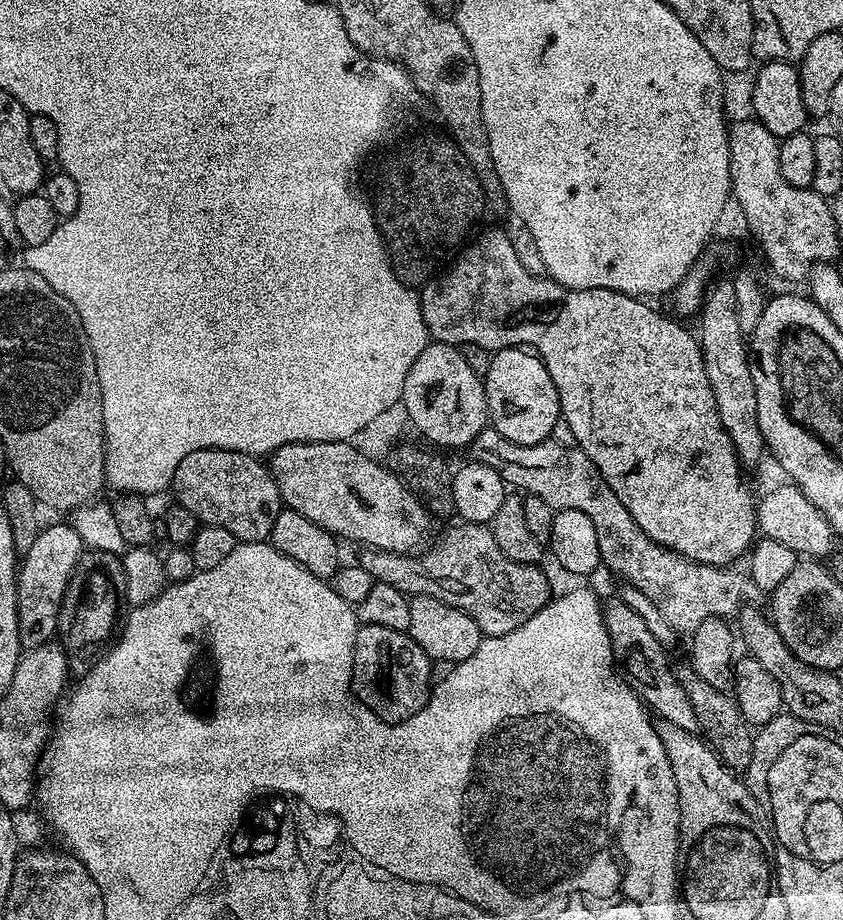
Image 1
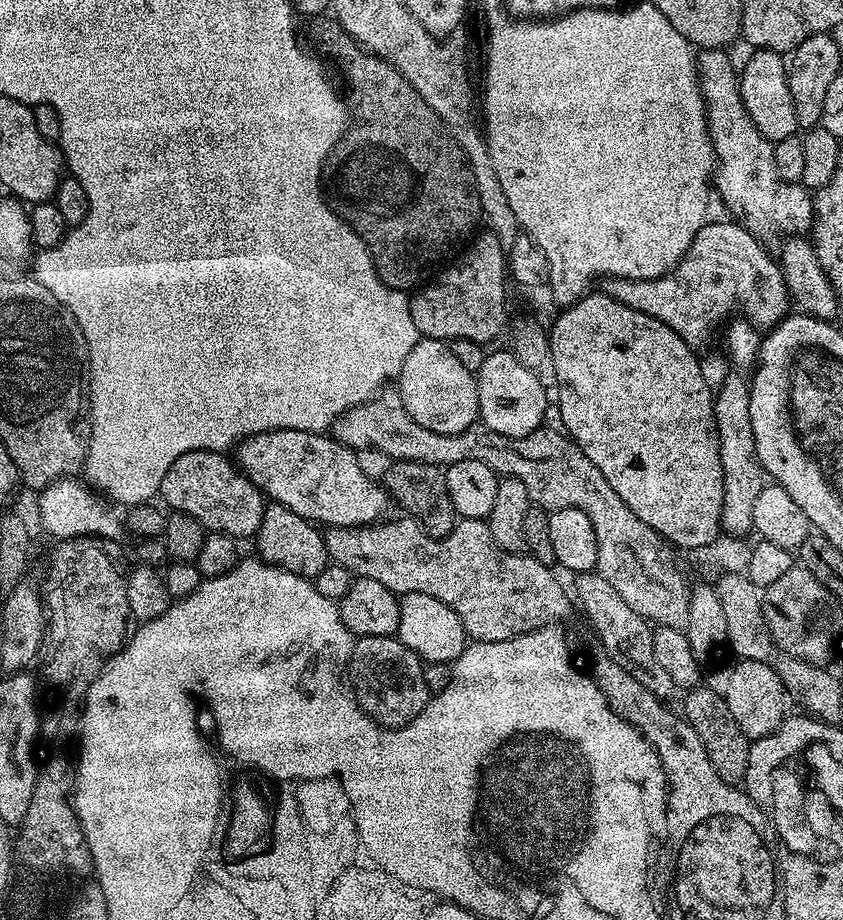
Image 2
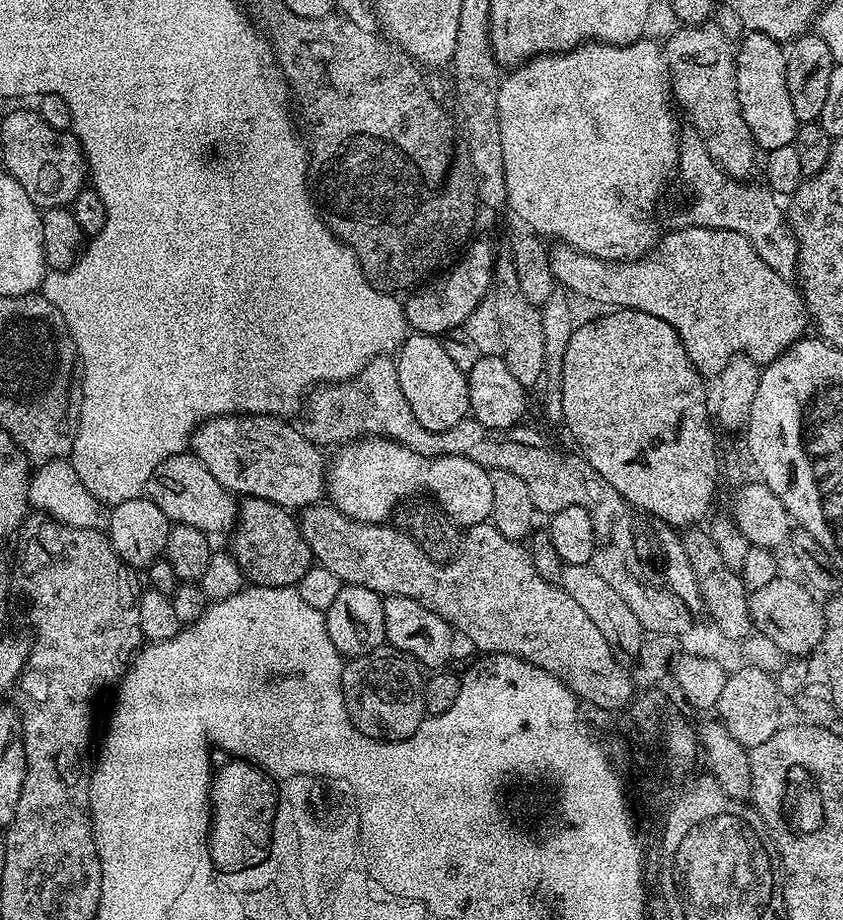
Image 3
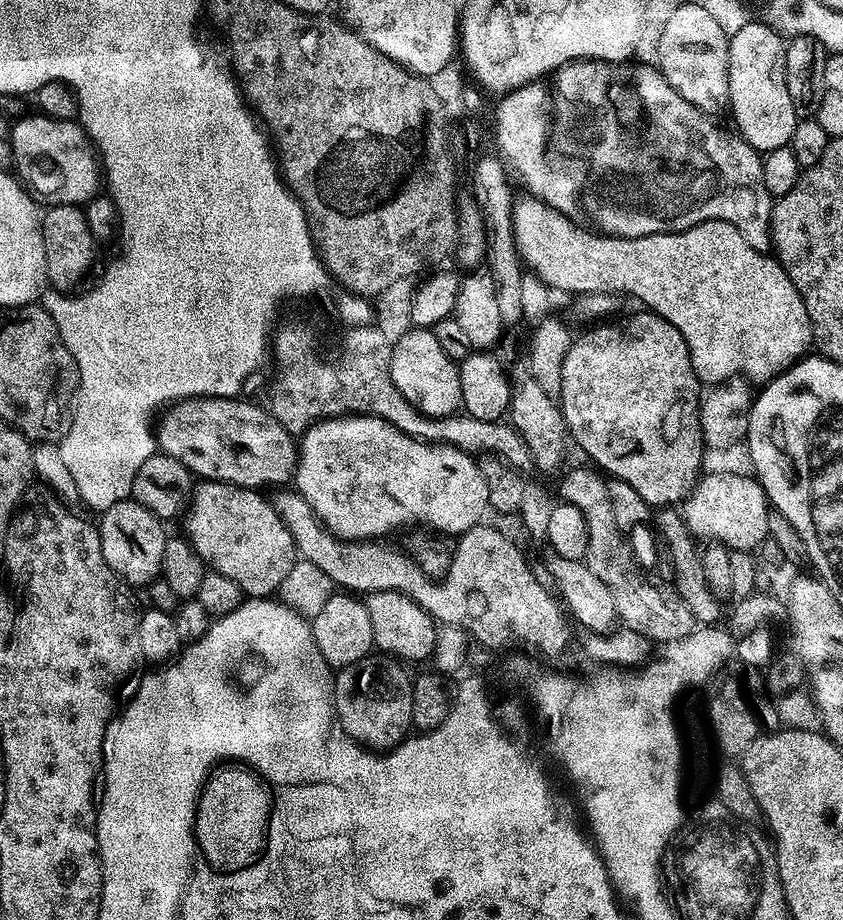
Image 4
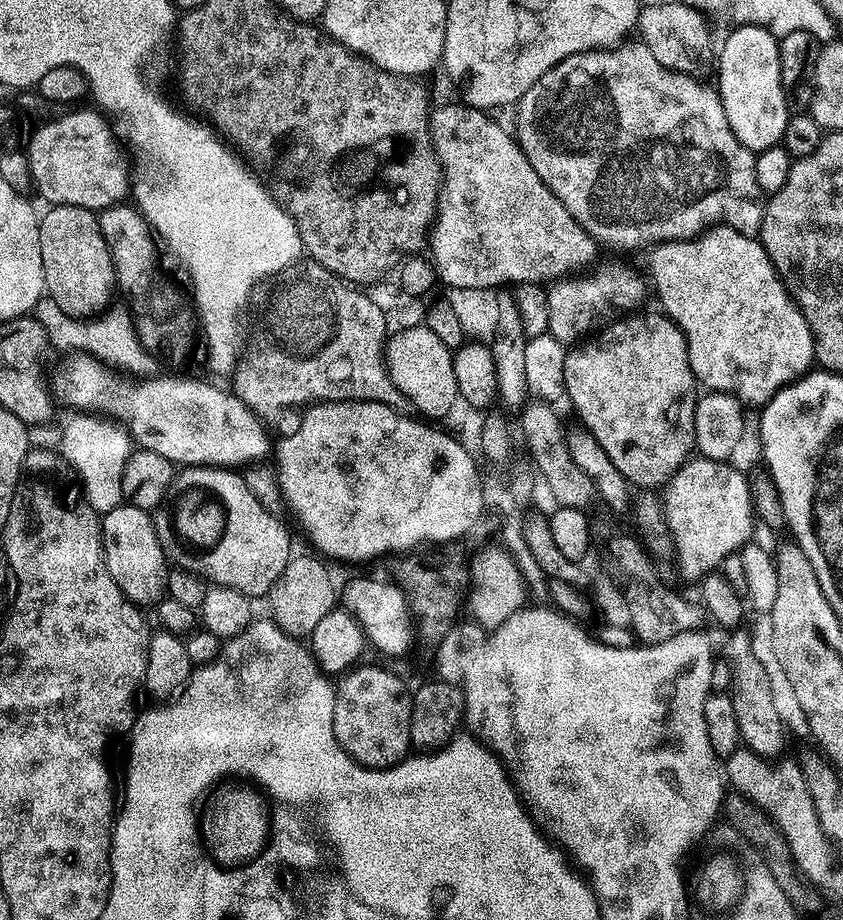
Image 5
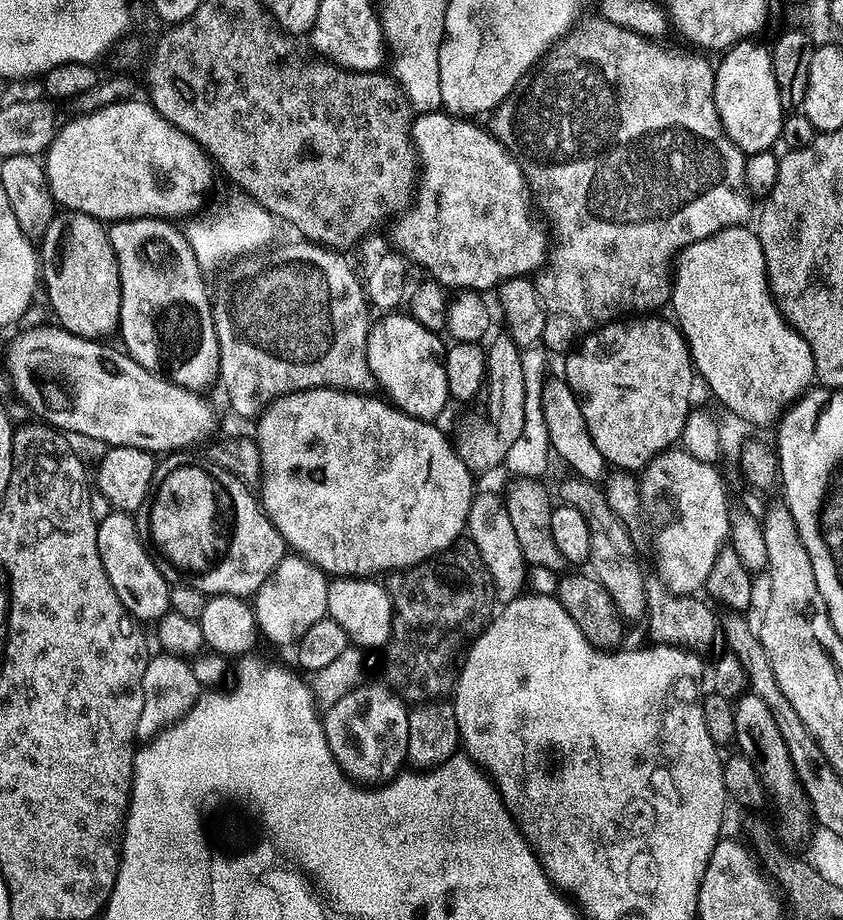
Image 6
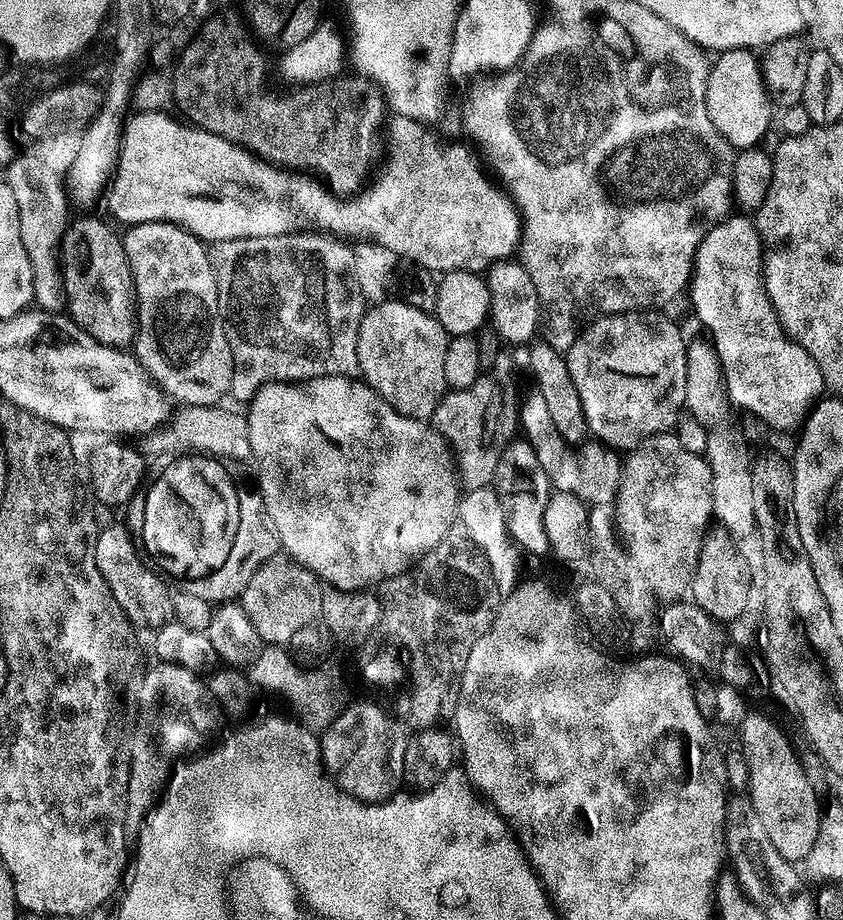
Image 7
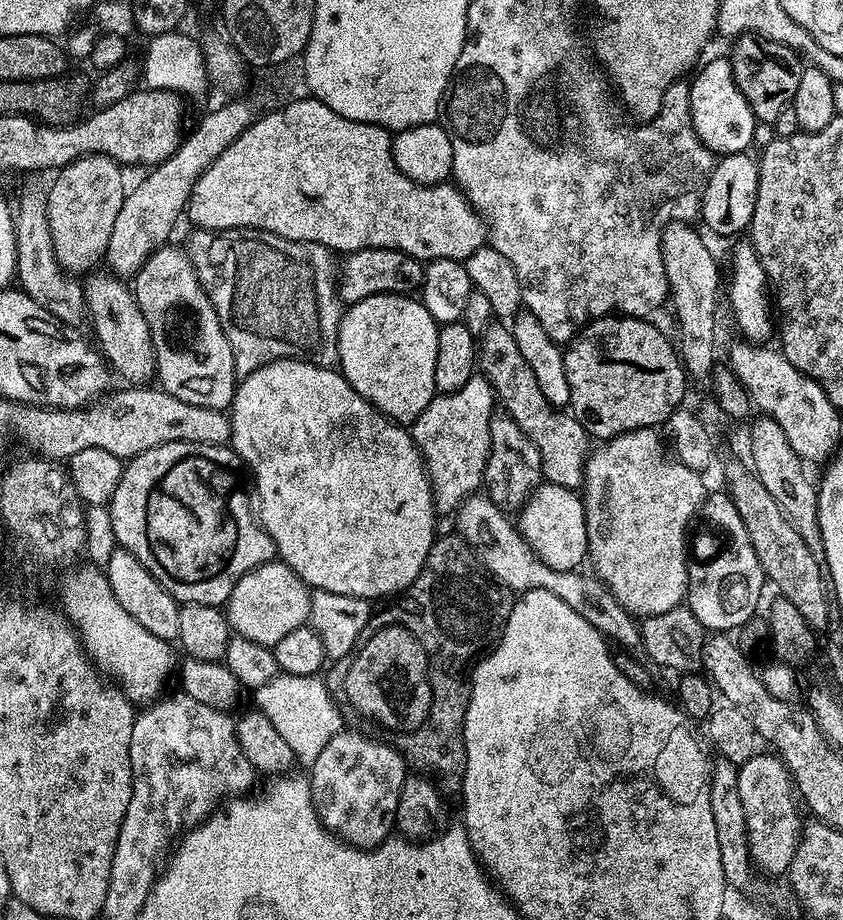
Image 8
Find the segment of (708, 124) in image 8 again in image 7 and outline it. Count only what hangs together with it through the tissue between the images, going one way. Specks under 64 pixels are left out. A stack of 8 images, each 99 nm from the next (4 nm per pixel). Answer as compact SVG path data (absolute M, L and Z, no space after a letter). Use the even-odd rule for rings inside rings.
M746 48L730 49L719 53L715 59L711 61L706 82L706 110L710 122L714 122L718 134L722 134L733 149L755 148L767 134L768 123L774 120L774 108L768 99L768 91L764 89L757 53Z

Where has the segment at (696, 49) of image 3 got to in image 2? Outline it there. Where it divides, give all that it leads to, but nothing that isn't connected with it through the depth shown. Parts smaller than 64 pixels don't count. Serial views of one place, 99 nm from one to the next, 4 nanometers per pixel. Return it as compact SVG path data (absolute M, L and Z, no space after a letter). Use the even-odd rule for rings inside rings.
M710 48L701 51L698 56L698 71L700 74L700 93L704 96L704 109L708 112L708 133L712 149L716 155L714 169L714 188L724 199L724 204L733 212L735 219L744 225L744 229L761 242L769 242L775 236L779 238L796 238L812 231L814 213L812 211L813 193L802 185L787 184L778 174L778 166L774 166L773 141L768 140L754 126L754 118L745 110L740 100L740 82L737 69L732 69L732 60L727 51Z

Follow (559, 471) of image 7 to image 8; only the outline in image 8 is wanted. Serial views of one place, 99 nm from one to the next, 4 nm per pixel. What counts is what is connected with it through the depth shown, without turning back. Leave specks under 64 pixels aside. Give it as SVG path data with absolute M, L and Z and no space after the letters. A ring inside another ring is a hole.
M492 322L484 333L479 333L478 368L492 383L499 407L510 419L518 422L522 434L526 434L526 438L534 442L538 450L543 479L550 484L566 486L573 490L579 489L583 485L584 468L587 467L590 457L588 431L576 421L575 416L565 414L553 408L550 402L546 402L546 394L542 394L530 365L518 351L518 342L514 342L511 327L500 322Z

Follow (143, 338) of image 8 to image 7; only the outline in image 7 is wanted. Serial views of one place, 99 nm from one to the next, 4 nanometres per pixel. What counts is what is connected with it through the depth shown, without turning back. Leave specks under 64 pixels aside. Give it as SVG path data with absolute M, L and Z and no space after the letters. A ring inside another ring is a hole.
M86 214L82 220L73 219L64 229L58 249L60 267L64 273L64 298L67 315L86 334L90 334L99 344L111 348L127 349L136 335L136 310L134 307L134 289L132 274L128 271L128 259L124 253L124 241L111 228L107 219L94 220Z

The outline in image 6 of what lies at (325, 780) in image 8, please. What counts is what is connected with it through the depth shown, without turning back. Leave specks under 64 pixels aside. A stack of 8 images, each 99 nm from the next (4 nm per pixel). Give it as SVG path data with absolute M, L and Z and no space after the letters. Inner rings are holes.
M364 682L323 713L326 742L349 780L361 786L379 786L401 775L407 761L409 711L409 705L388 684Z

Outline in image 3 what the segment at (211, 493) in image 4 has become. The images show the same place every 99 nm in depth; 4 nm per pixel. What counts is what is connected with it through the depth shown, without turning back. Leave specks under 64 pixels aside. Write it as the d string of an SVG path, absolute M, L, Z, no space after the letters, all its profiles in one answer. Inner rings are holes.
M253 496L241 499L231 536L232 557L244 571L245 581L252 584L290 588L299 584L302 574L313 567L312 551L306 546L306 538L302 538L297 517L274 502Z

